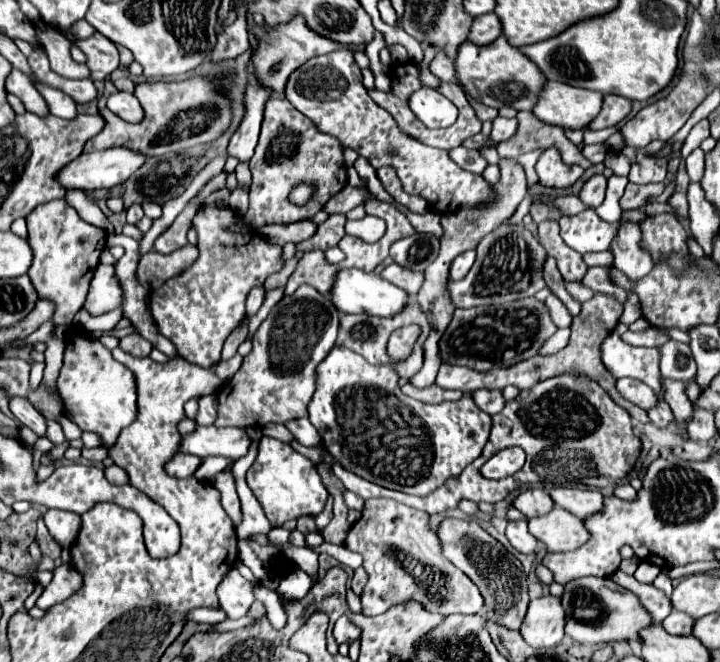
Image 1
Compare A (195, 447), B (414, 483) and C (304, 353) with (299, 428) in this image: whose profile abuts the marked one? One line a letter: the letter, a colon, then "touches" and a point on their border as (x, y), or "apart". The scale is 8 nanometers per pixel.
A: apart
B: touches (315, 430)
C: touches (296, 418)

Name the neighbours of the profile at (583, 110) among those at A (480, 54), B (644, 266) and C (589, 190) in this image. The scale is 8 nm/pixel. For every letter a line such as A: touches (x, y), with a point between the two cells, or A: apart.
A: touches (537, 95)
B: apart
C: apart

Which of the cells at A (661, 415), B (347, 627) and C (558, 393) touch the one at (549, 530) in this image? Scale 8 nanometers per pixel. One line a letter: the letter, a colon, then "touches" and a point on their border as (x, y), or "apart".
A: apart
B: apart
C: apart

